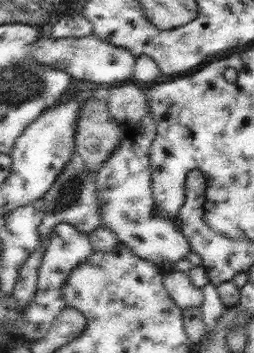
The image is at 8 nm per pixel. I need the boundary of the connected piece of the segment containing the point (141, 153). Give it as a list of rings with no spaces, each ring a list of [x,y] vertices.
[[[150,114],[127,127],[127,134],[112,151],[109,159],[96,172],[96,192],[103,214],[103,226],[115,234],[133,254],[152,262],[163,273],[176,270],[177,261],[186,258],[191,245],[174,219],[155,214],[151,189],[150,147],[157,135],[157,123]]]

